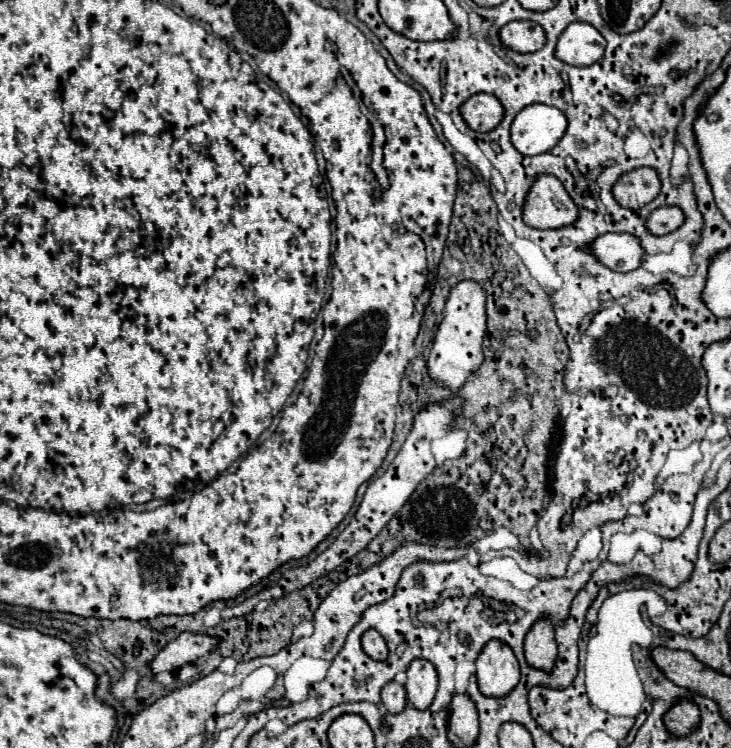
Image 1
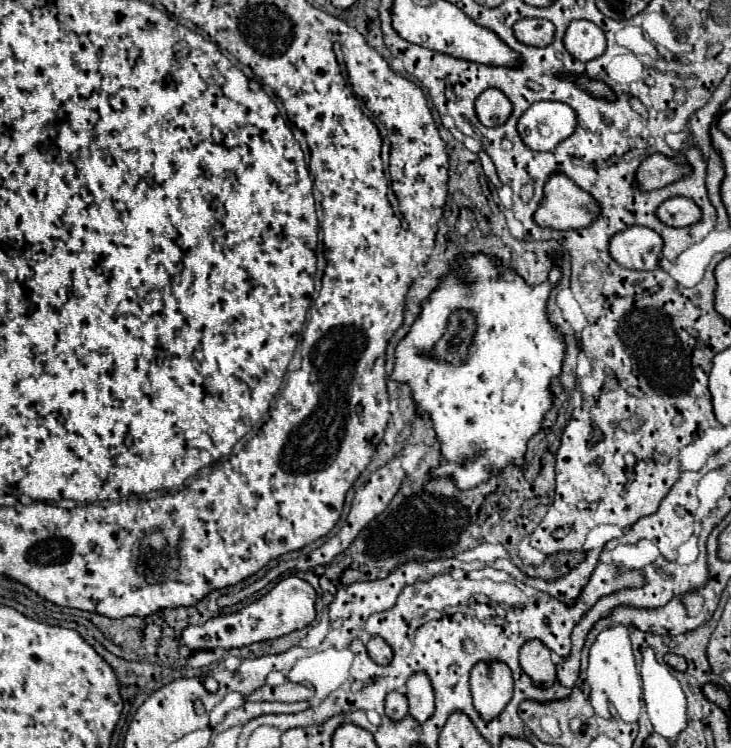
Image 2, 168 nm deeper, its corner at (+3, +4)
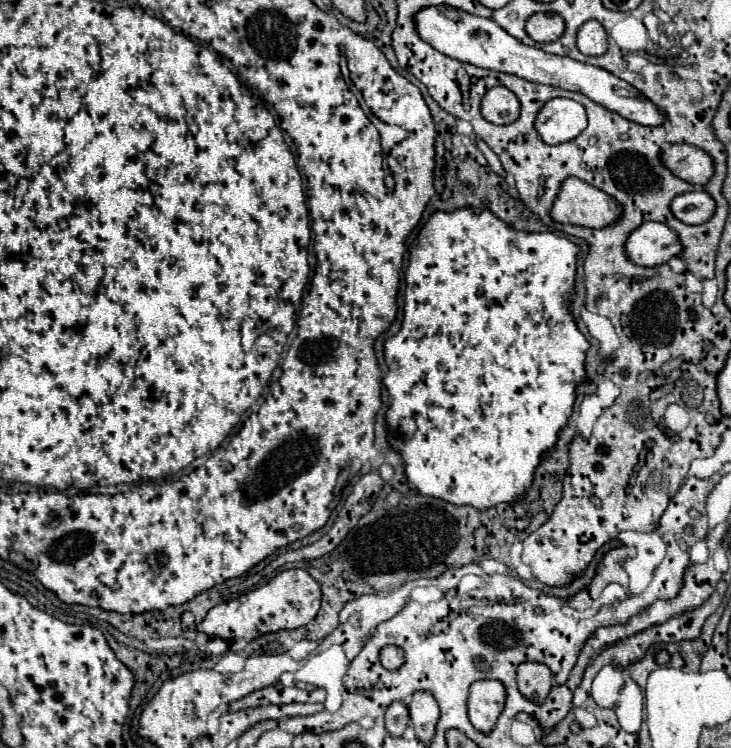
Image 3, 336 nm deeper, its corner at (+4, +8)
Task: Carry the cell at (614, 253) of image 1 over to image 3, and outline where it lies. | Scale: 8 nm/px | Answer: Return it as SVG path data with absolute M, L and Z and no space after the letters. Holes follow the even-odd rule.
M644 222L628 234L624 244L628 260L638 266L660 266L672 256L678 256L682 246L678 236L660 222Z

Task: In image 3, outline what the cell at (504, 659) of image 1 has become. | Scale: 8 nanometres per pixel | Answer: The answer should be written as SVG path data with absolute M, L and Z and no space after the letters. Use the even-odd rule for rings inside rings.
M476 680L470 686L468 718L480 732L490 732L504 710L506 688L500 680Z

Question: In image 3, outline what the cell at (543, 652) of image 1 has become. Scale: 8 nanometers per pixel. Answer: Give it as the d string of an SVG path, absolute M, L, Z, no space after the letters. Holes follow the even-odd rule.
M524 662L518 666L518 690L532 702L542 704L552 688L552 672L546 664Z

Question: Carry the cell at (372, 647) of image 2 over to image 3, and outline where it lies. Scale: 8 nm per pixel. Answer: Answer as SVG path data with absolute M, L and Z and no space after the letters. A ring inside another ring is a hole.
M384 646L380 650L380 662L384 668L388 670L396 670L402 666L404 662L404 652L402 652L402 658L400 658L400 648L398 646Z

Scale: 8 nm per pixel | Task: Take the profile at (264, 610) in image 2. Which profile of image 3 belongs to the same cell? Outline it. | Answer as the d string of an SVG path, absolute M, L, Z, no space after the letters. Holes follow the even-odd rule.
M284 570L264 586L214 606L206 618L196 624L198 632L222 640L254 640L276 630L292 630L306 626L320 610L320 586L306 570Z

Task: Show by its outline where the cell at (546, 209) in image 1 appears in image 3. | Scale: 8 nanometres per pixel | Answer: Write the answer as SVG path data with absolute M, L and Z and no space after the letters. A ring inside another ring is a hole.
M568 176L562 186L560 186L560 192L552 204L552 210L550 210L550 216L554 222L560 222L560 224L576 224L576 226L586 226L586 228L604 228L608 224L612 224L618 216L620 216L620 208L618 212L614 208L610 208L610 196L574 176Z

